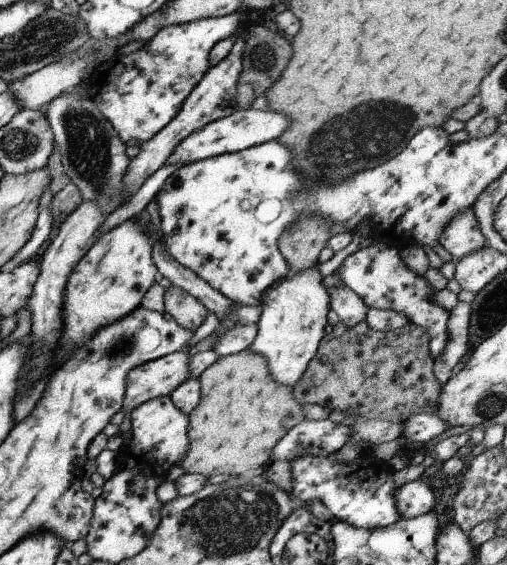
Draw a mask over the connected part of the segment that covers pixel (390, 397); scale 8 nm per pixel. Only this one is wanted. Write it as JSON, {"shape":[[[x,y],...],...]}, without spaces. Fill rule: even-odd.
{"shape":[[[410,321],[398,330],[376,332],[369,328],[362,335],[349,330],[340,338],[328,331],[306,372],[293,387],[294,398],[301,405],[326,406],[332,411],[344,411],[368,420],[387,420],[394,424],[416,414],[436,414],[442,385],[433,371],[429,342],[430,334]],[[336,364],[340,364],[340,378],[330,376]]]}

